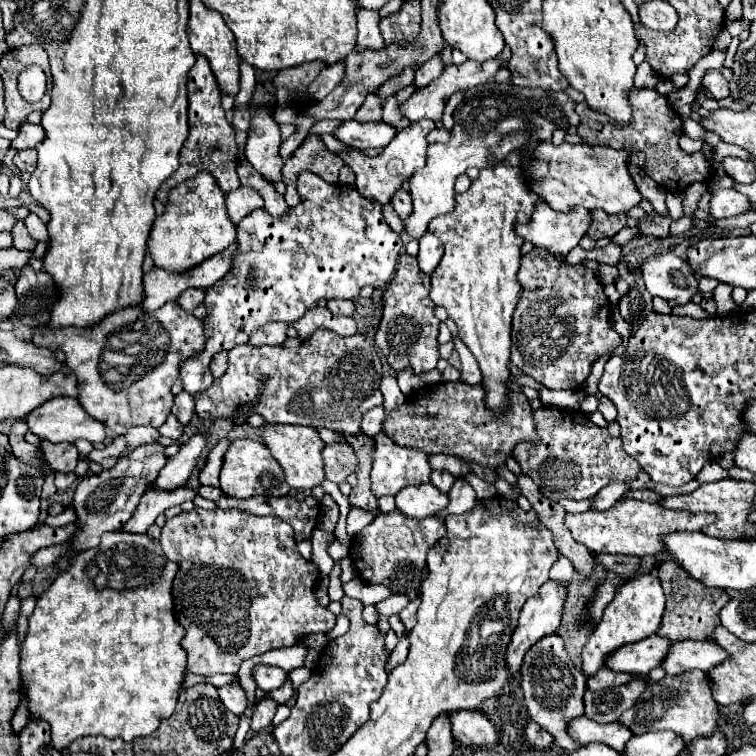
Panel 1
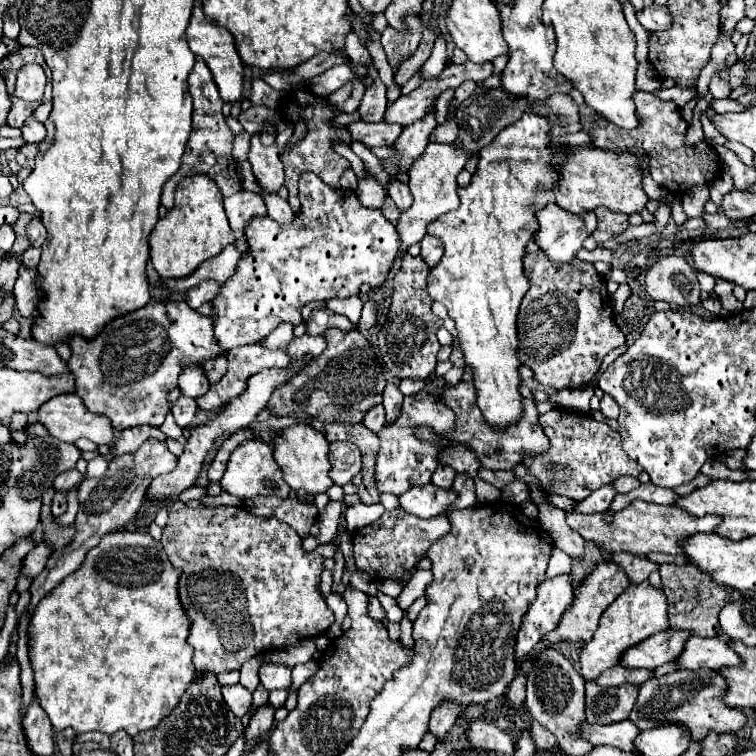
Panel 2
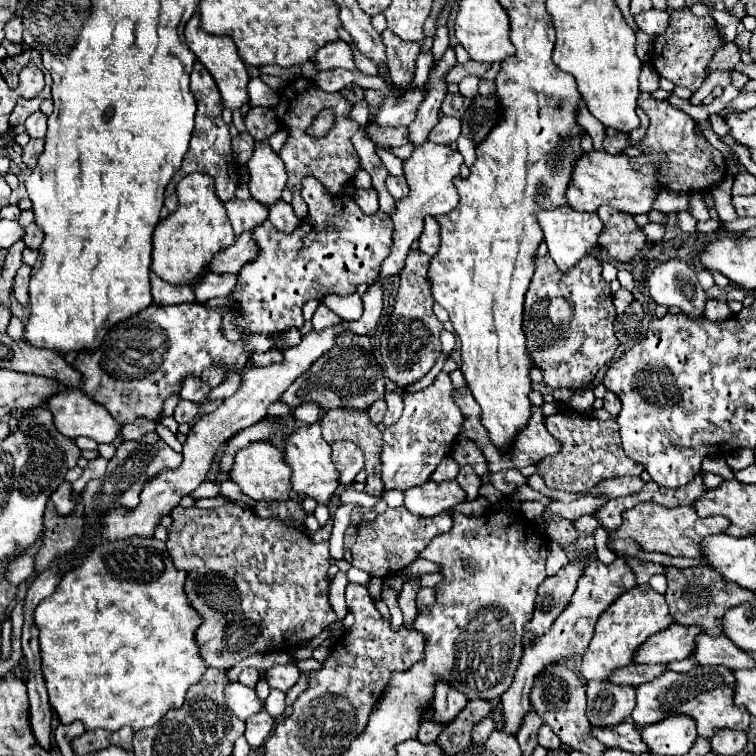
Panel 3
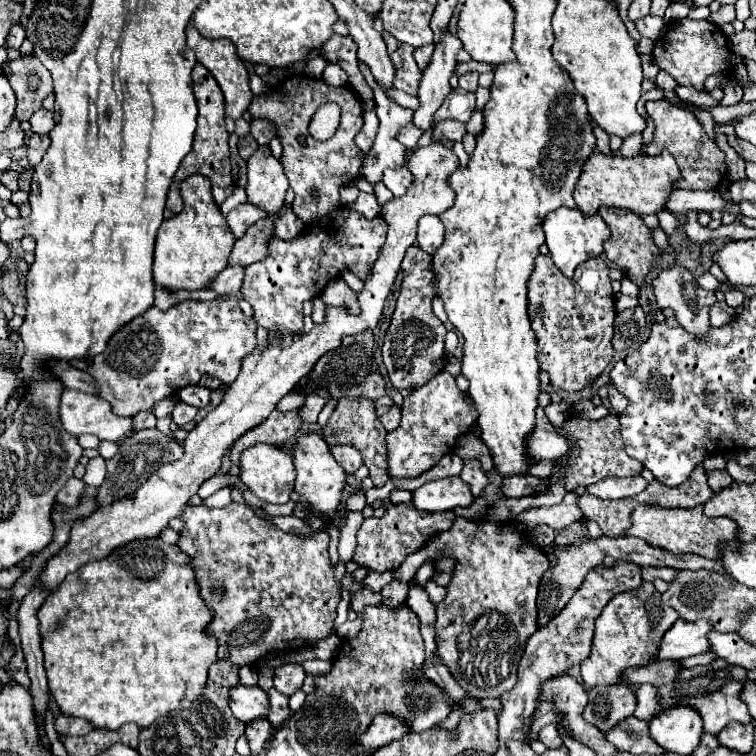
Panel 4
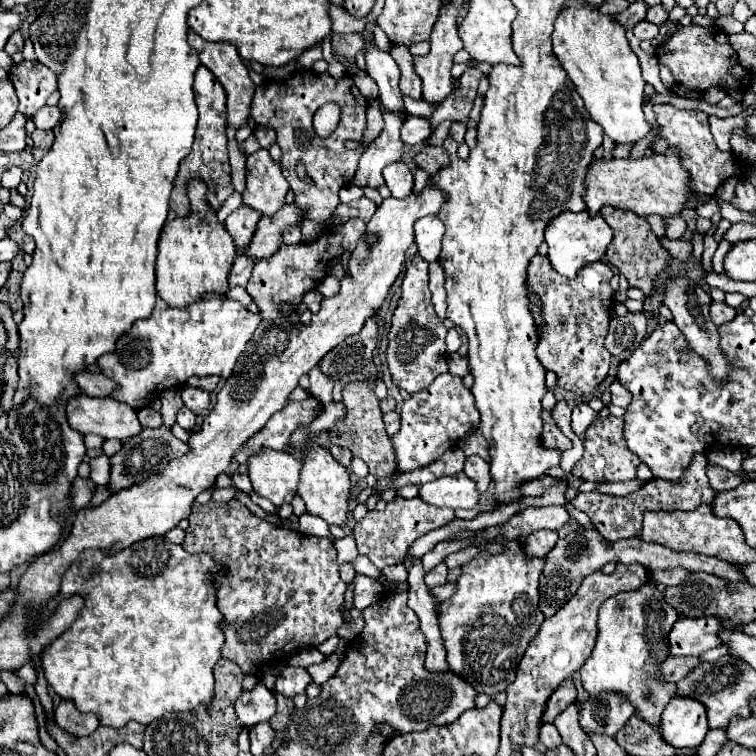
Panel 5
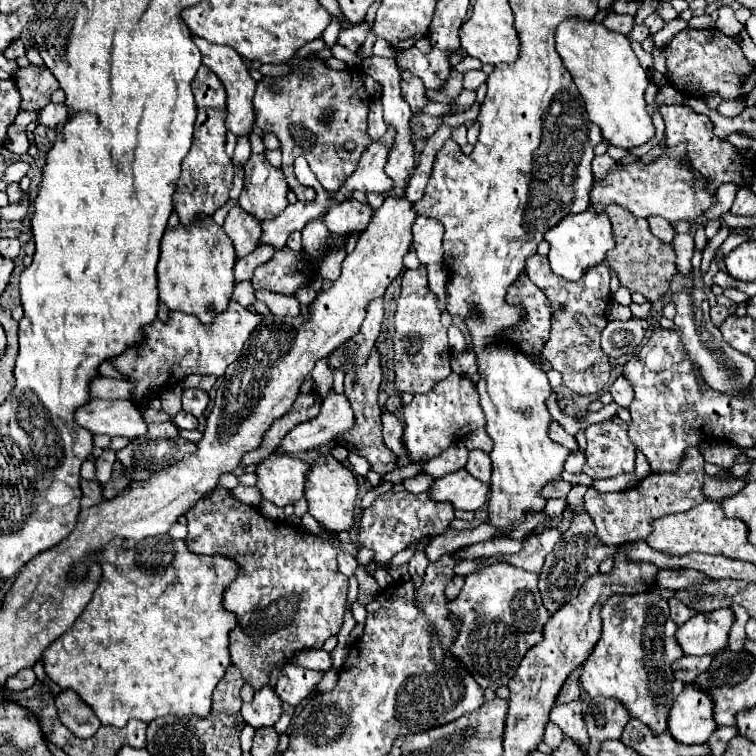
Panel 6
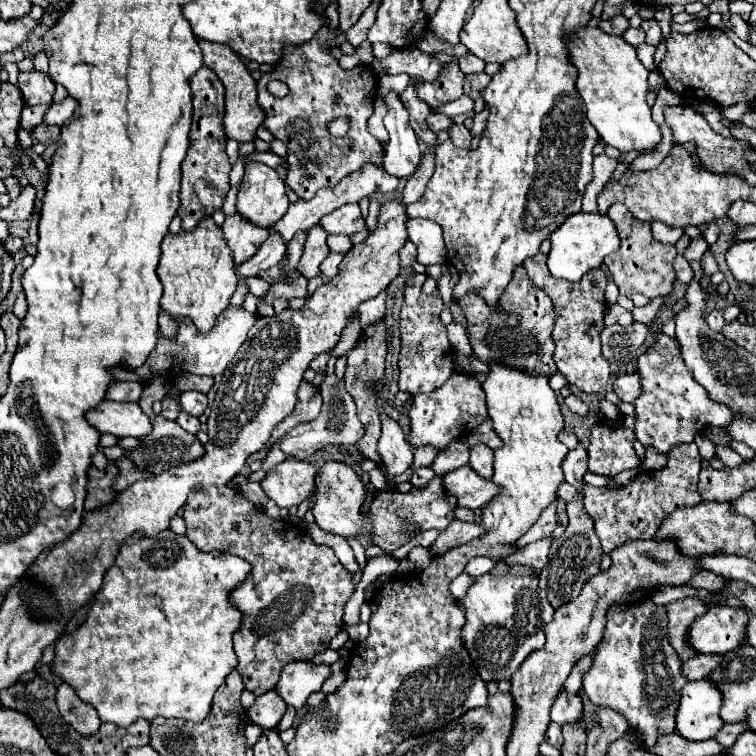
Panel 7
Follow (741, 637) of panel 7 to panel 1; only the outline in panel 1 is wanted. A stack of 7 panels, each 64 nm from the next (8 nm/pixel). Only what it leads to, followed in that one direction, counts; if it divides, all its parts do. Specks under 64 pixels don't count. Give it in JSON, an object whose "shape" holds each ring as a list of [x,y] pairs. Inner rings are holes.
{"shape":[[[652,634],[636,644],[626,644],[624,648],[612,652],[612,656],[606,660],[606,668],[648,676],[652,668],[662,666],[668,648],[672,648],[672,640],[664,640],[662,636]]]}

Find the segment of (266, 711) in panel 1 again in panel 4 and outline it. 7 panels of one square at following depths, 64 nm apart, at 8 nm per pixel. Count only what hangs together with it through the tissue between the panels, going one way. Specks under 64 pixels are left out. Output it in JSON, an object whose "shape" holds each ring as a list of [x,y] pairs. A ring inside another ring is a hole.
{"shape":[[[260,718],[260,720],[254,720],[252,724],[248,724],[246,738],[248,738],[252,754],[260,754],[264,750],[266,742],[272,738],[272,734],[274,734],[274,730],[266,718]]]}

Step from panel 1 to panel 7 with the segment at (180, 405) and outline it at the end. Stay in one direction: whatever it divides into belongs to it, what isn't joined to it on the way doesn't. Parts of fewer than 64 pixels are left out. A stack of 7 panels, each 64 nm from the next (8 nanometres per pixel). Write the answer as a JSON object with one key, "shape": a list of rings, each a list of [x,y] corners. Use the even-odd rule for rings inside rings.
{"shape":[[[180,412],[180,416],[178,416],[176,422],[178,422],[184,430],[188,430],[190,434],[200,432],[200,420],[198,420],[196,416],[190,416],[190,414],[186,414],[186,412]]]}

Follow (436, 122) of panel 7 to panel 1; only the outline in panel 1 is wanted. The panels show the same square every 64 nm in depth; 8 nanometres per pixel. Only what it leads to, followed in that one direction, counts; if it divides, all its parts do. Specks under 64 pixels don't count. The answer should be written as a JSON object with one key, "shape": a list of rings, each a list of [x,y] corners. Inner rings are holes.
{"shape":[[[348,120],[334,132],[334,136],[350,148],[360,148],[360,150],[378,148],[380,150],[390,144],[390,140],[396,136],[396,132],[398,132],[396,126],[386,124],[386,122],[362,124],[356,120]]]}

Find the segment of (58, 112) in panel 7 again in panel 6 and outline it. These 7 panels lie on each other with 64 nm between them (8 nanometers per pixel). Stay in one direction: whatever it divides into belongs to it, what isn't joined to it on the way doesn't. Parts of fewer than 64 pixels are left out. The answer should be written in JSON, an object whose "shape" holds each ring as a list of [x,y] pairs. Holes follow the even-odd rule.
{"shape":[[[48,104],[46,108],[40,110],[40,118],[38,118],[38,124],[44,124],[44,126],[50,126],[50,128],[56,128],[58,124],[66,122],[70,116],[70,110],[66,104]]]}

